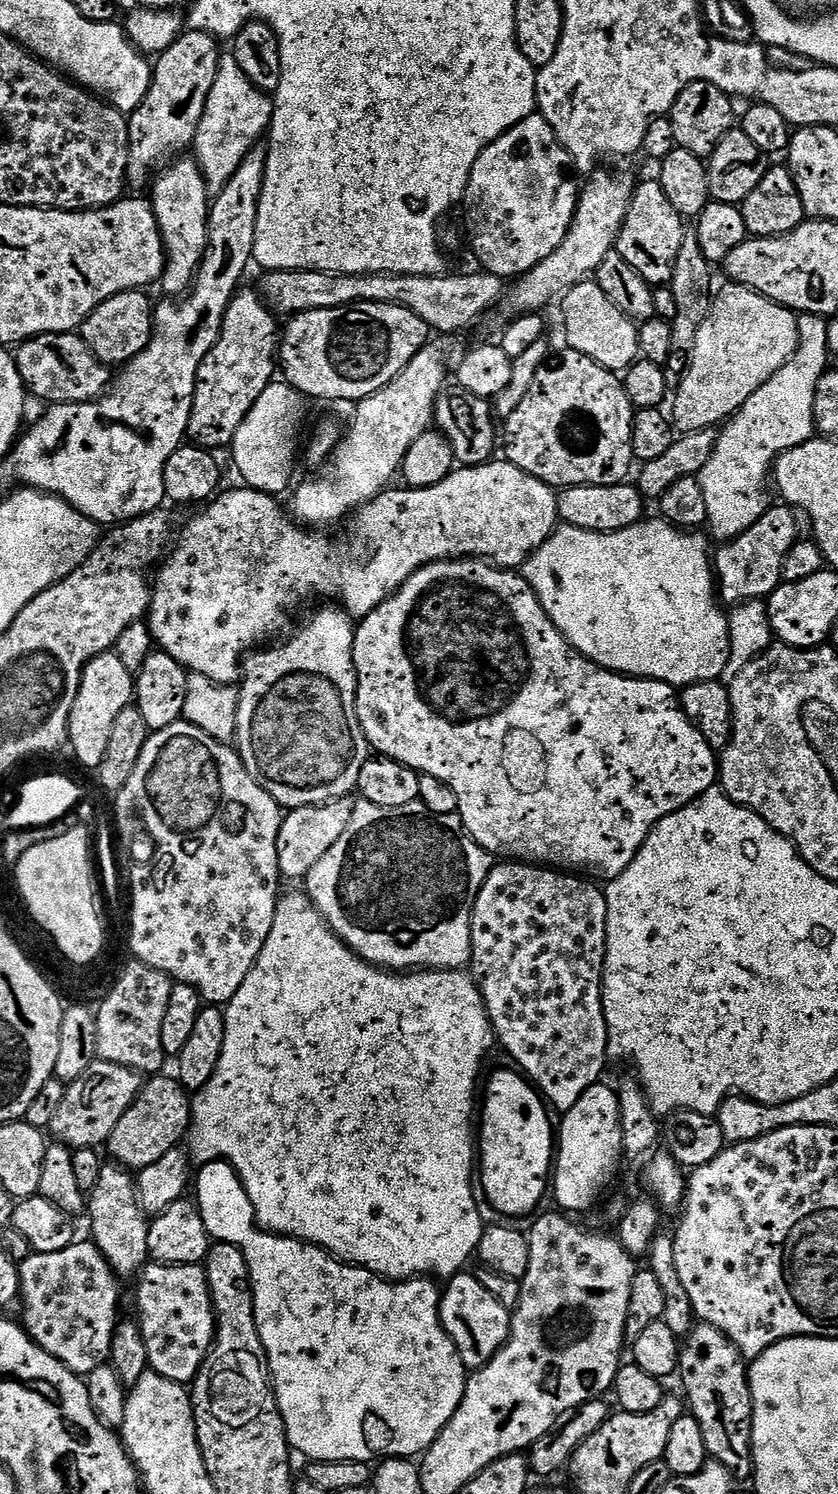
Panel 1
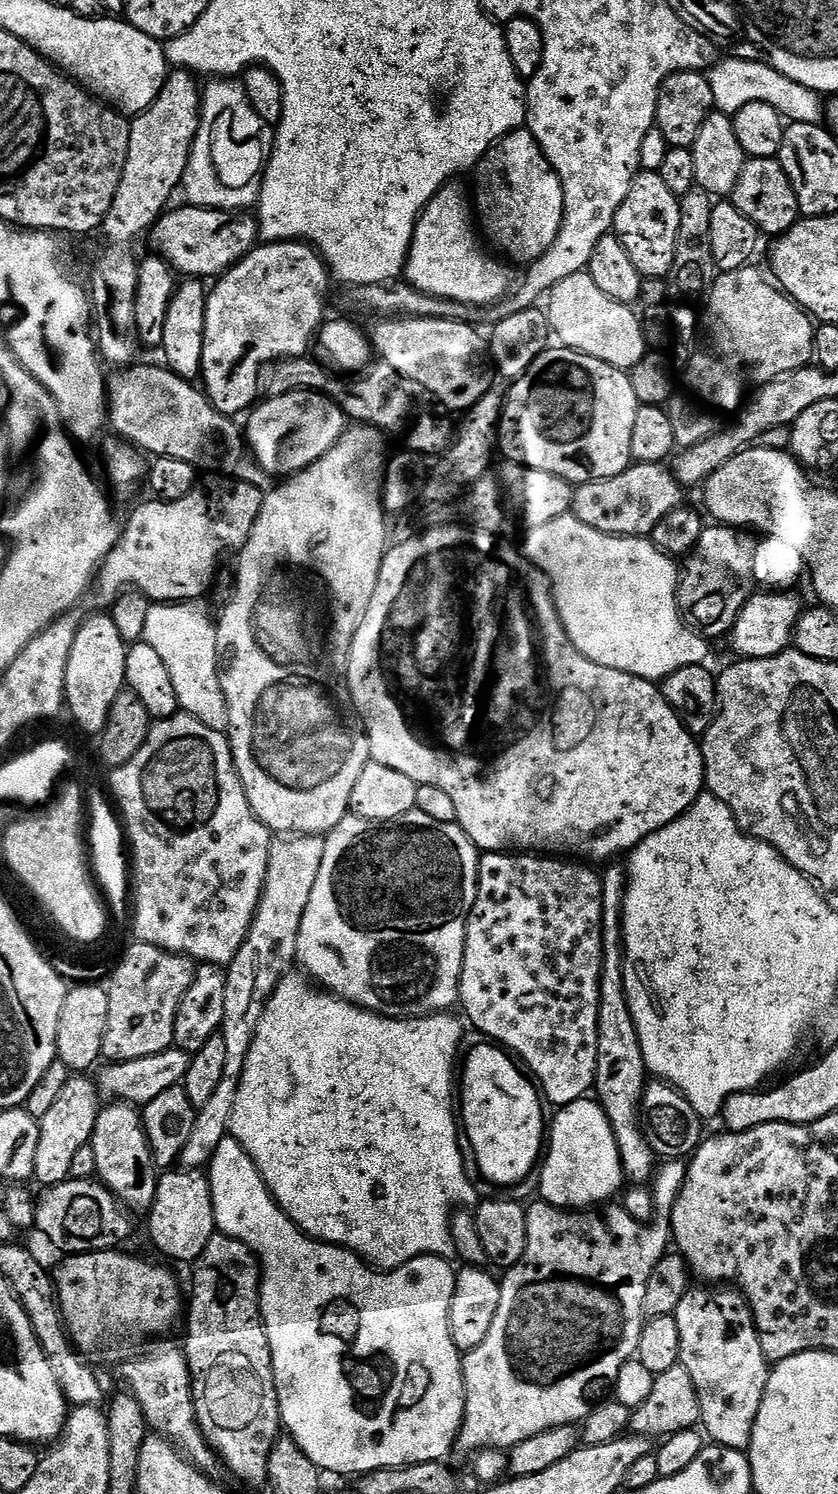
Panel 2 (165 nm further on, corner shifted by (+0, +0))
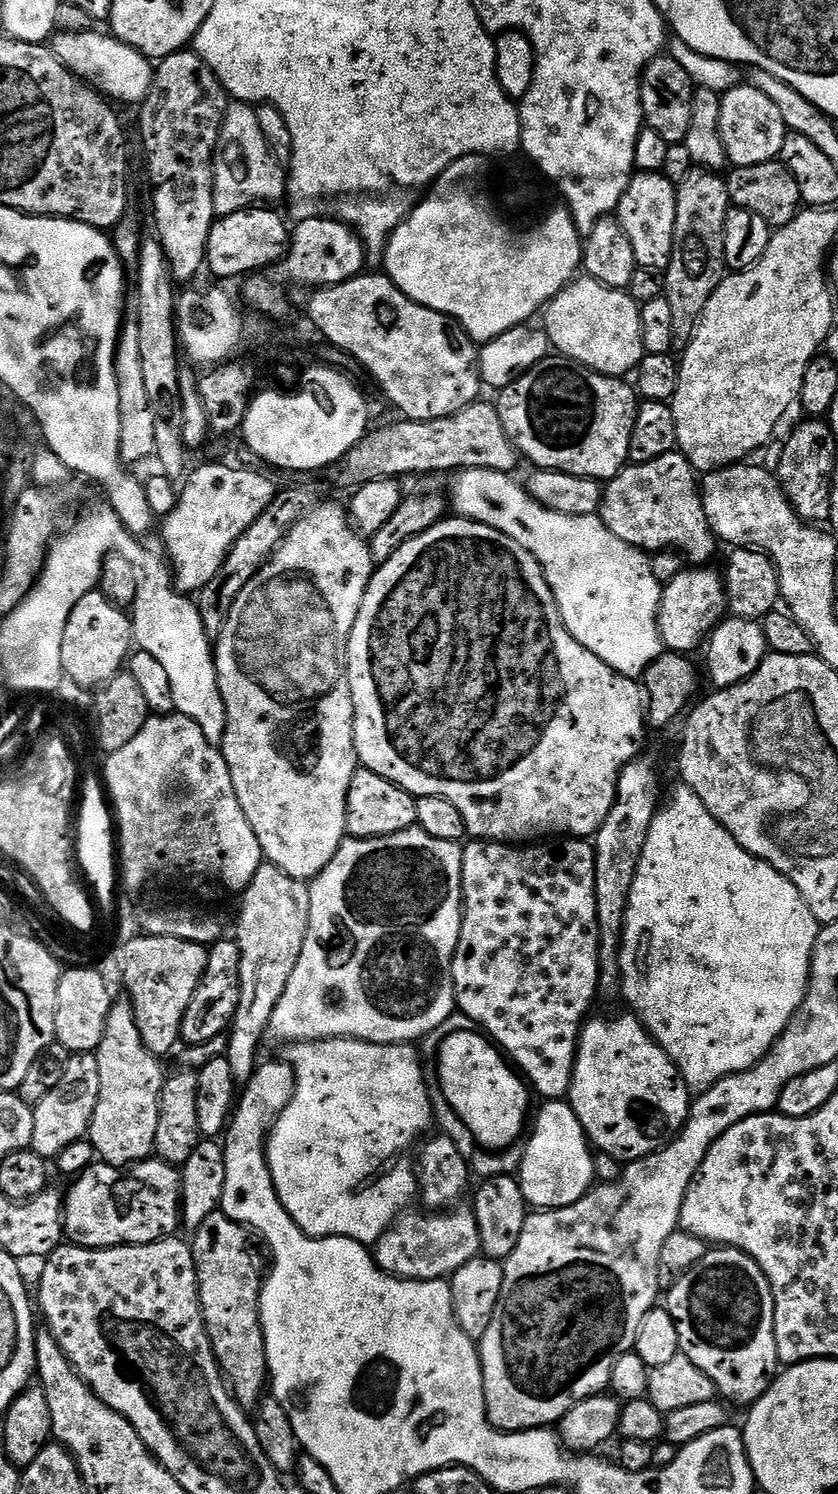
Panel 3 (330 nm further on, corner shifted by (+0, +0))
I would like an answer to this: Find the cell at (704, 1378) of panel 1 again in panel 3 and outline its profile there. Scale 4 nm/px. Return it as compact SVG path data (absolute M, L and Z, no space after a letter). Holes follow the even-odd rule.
M716 1246L689 1272L682 1274L682 1278L667 1289L666 1296L667 1310L674 1318L674 1326L678 1326L678 1342L683 1356L690 1358L690 1362L714 1382L717 1393L725 1401L733 1400L743 1406L755 1404L764 1395L770 1377L778 1368L774 1342L774 1294L766 1274L762 1274L762 1266L742 1250Z

